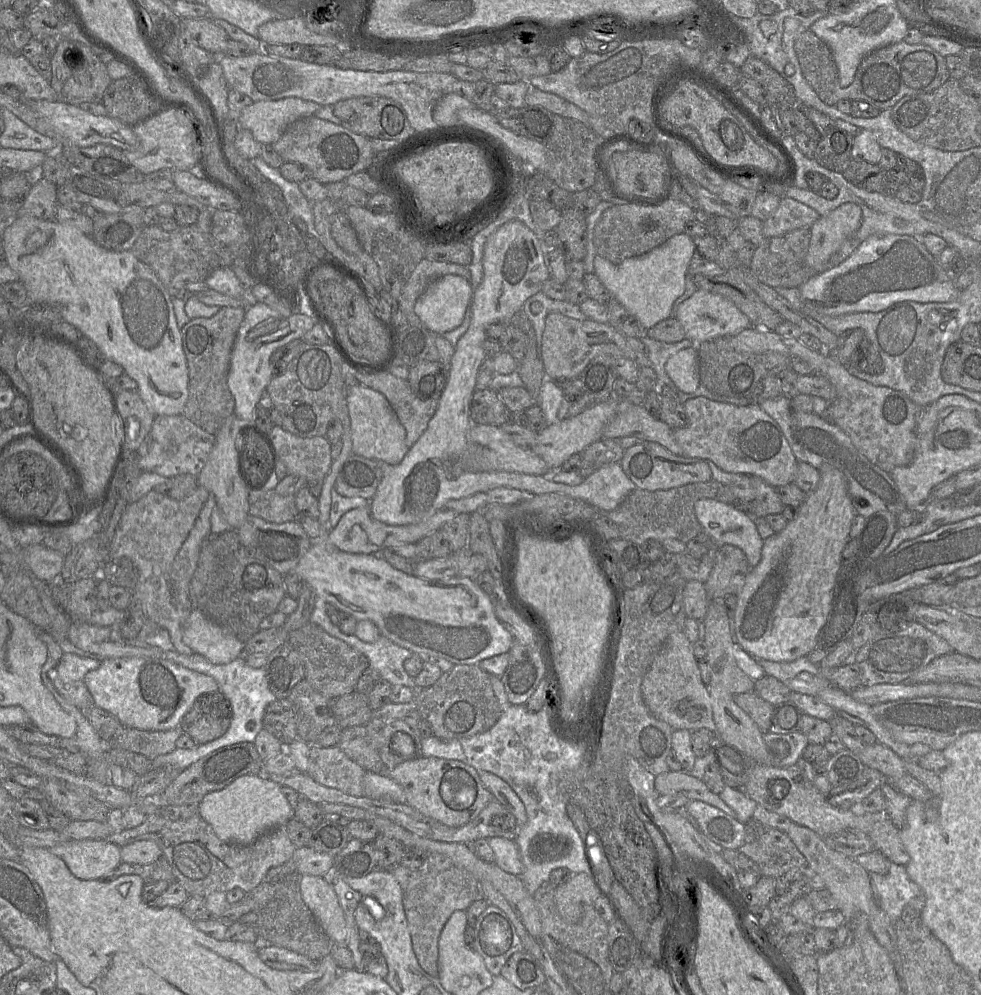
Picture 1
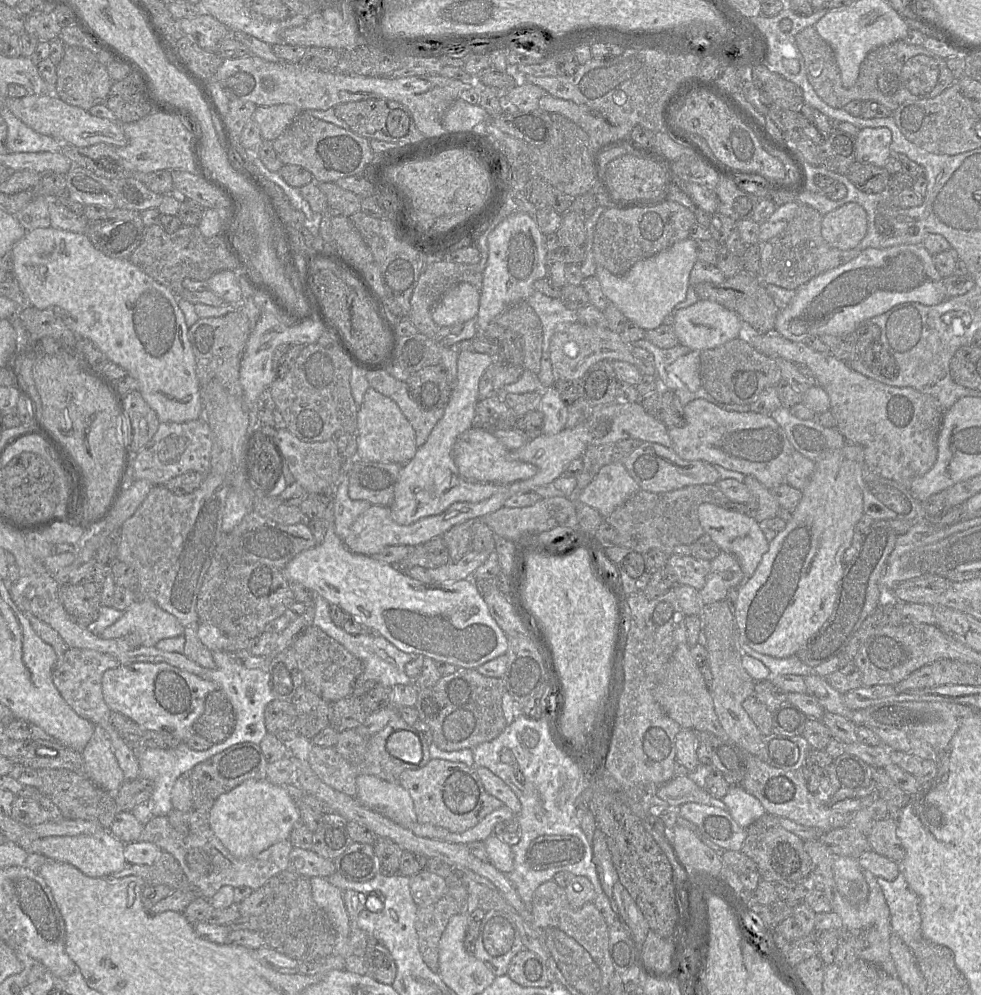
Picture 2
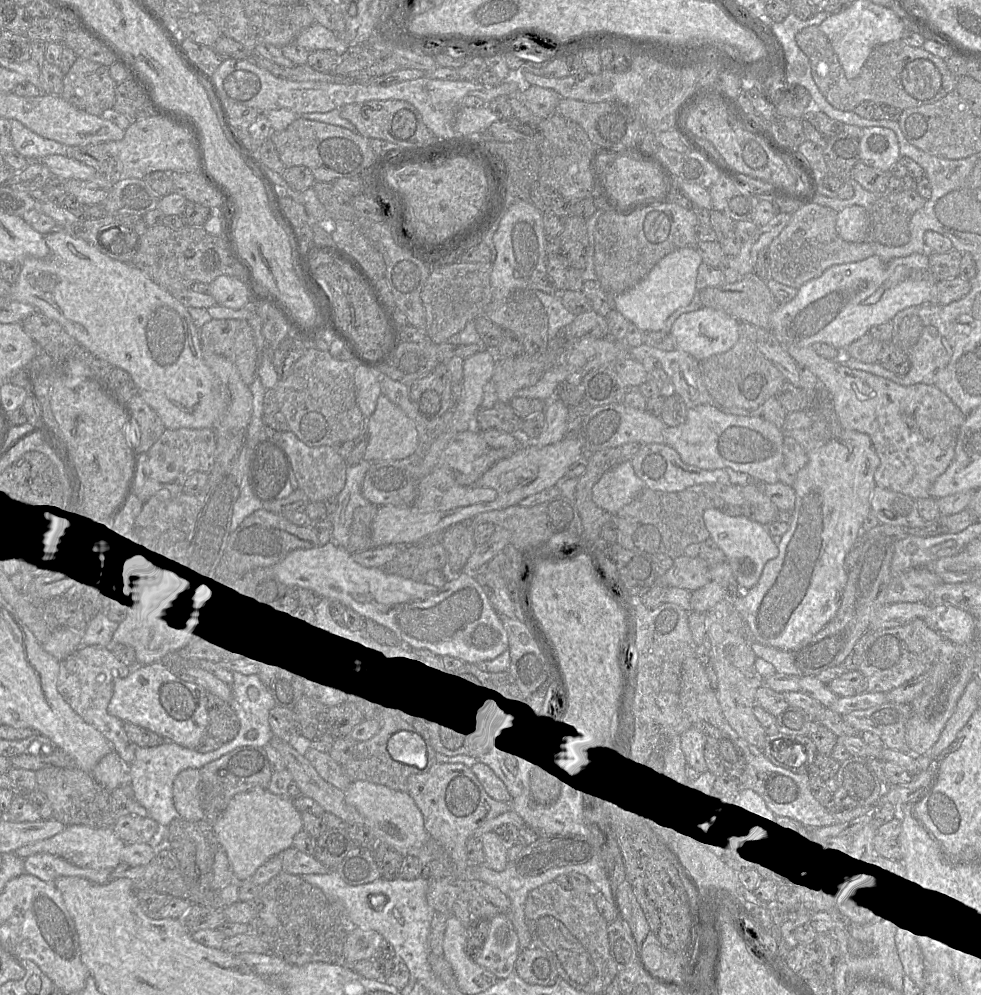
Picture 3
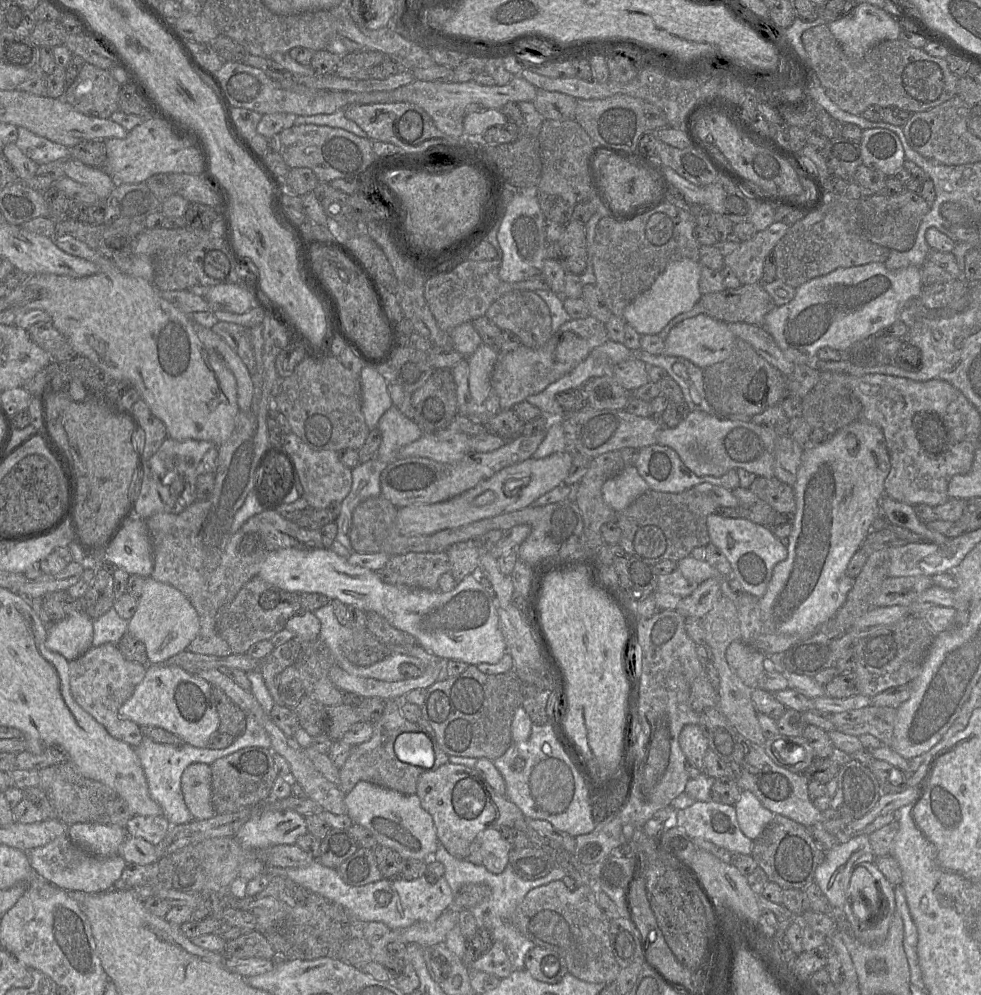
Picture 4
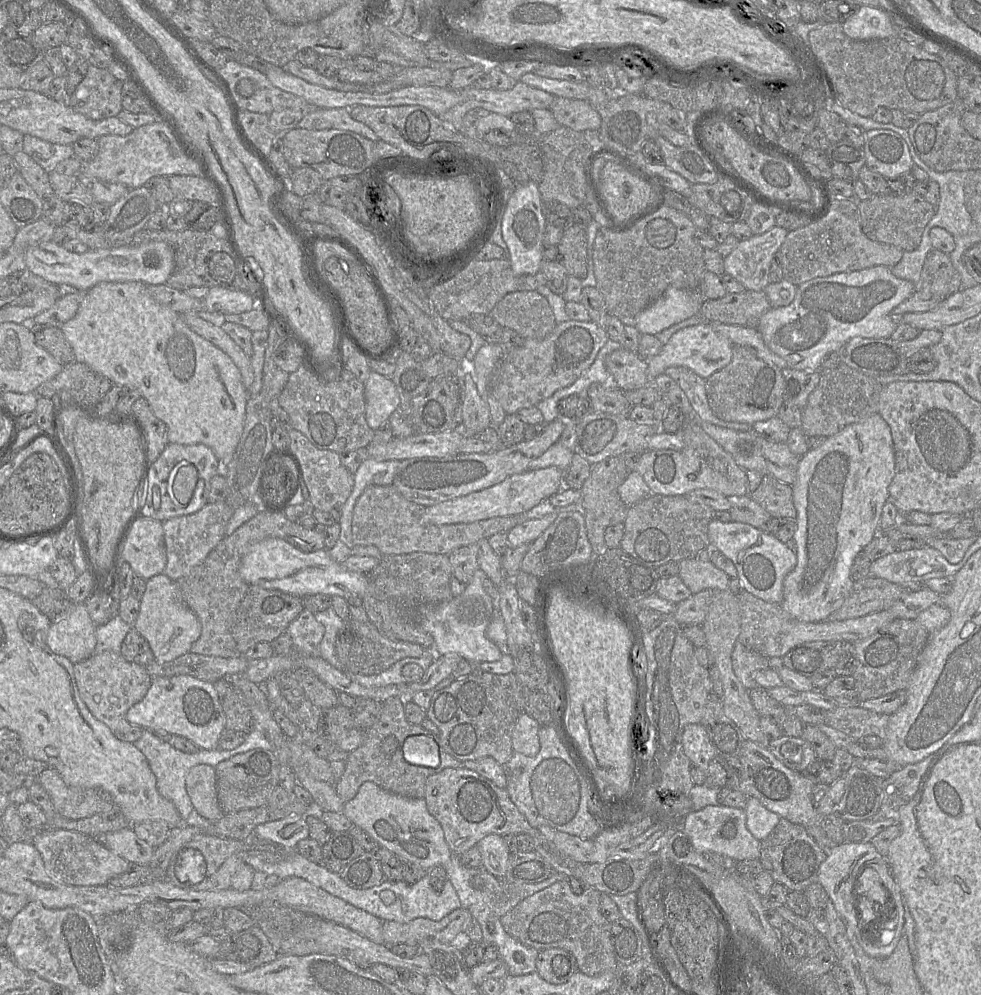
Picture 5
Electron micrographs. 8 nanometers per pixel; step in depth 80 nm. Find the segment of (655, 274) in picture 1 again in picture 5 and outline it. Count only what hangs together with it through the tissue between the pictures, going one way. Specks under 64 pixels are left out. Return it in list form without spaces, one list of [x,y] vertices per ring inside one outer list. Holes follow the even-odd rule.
[[[670,286],[638,315],[635,327],[641,334],[656,335],[700,313],[704,299],[700,290]]]

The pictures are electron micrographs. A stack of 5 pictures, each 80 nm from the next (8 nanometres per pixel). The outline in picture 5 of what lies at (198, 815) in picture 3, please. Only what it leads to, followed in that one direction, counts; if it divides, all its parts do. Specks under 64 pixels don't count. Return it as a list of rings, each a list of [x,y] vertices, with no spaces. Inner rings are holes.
[[[207,764],[193,766],[186,776],[186,791],[193,808],[209,820],[223,817],[217,798],[215,768]]]

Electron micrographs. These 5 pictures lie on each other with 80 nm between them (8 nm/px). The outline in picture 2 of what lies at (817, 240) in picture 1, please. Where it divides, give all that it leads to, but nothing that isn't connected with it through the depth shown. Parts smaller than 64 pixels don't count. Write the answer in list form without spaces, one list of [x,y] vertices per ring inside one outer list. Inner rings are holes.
[[[846,203],[822,218],[821,234],[832,247],[850,250],[858,247],[867,231],[867,214],[858,203]]]

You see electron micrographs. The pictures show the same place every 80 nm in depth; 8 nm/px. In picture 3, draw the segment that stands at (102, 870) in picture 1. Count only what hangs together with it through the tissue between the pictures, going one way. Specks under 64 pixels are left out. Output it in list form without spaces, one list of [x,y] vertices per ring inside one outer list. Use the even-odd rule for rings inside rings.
[[[71,825],[55,836],[19,848],[15,853],[22,859],[38,853],[59,856],[70,863],[91,869],[115,869],[121,861],[121,851],[126,843],[114,832],[112,827],[91,827]]]

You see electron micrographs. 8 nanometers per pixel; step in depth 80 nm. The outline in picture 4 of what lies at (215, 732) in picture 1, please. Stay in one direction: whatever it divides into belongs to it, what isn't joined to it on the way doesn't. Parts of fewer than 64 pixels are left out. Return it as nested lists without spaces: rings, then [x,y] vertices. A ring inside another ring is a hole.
[[[212,687],[212,700],[219,715],[217,732],[241,736],[246,729],[246,714],[218,687]]]

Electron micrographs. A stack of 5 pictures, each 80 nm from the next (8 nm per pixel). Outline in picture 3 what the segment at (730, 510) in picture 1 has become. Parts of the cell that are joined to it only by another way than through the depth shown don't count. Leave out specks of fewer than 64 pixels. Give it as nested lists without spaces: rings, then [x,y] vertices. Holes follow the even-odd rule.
[[[709,508],[703,513],[703,520],[710,538],[724,552],[730,564],[734,579],[748,591],[754,587],[762,574],[765,564],[778,556],[778,546],[773,542],[768,527],[748,519],[746,516],[728,516],[719,509]]]

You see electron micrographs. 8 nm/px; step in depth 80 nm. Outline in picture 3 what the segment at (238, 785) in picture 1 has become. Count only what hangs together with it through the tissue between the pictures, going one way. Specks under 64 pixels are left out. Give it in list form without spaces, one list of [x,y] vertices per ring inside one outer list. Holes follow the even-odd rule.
[[[253,789],[236,794],[212,823],[212,831],[219,847],[226,852],[234,875],[242,881],[248,880],[271,857],[293,846],[294,836],[302,829],[301,813],[293,805],[293,800],[288,796],[273,794],[268,789]]]

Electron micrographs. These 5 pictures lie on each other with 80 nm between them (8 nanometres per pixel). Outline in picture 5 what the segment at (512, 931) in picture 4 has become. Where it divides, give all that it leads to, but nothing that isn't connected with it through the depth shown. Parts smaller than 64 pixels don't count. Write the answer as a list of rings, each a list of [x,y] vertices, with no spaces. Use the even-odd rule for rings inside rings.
[[[501,918],[493,922],[486,921],[484,926],[486,928],[482,931],[483,940],[481,943],[493,944],[497,948],[499,959],[505,963],[508,975],[519,976],[536,972],[536,959],[539,953],[538,950],[523,945],[520,941],[509,935],[501,923]],[[496,922],[499,924],[498,929],[496,929],[494,925]]]

